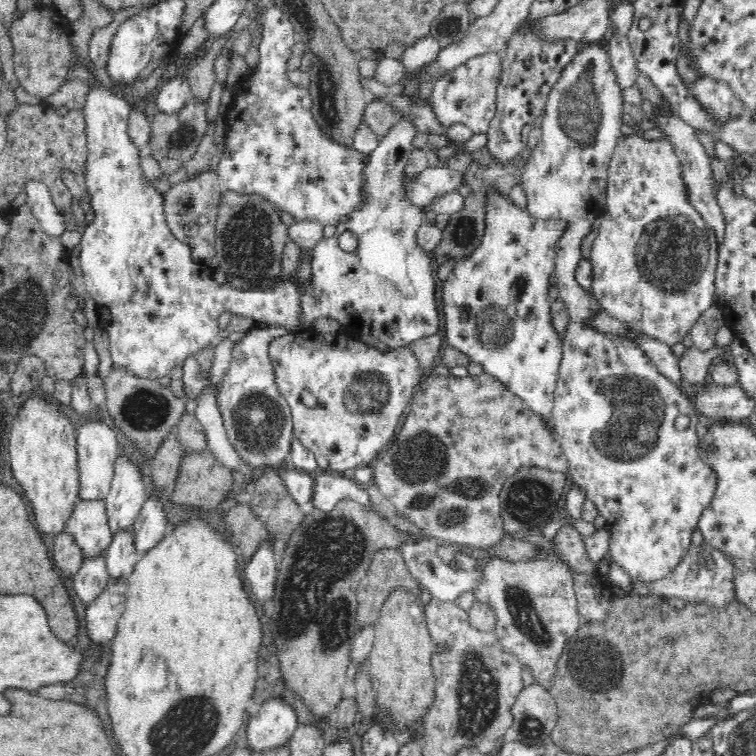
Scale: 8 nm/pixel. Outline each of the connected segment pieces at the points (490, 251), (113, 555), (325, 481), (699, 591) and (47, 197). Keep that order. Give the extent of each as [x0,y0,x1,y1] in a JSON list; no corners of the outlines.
[[438,193,568,437],[105,530,141,582],[309,471,368,513],[634,542,736,608],[24,180,66,236]]

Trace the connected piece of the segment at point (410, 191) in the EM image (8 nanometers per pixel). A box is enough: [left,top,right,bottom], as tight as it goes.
[405,165,465,209]

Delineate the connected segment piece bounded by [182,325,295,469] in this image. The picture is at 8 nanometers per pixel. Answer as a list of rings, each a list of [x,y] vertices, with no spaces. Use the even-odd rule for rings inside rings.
[[[251,326],[246,336],[232,346],[230,364],[220,382],[211,382],[211,369],[204,372],[195,356],[184,360],[182,382],[184,396],[197,404],[205,396],[206,389],[214,389],[214,401],[226,429],[230,444],[236,449],[240,460],[252,468],[281,469],[288,463],[291,442],[295,438],[291,408],[280,394],[274,365],[269,357],[269,346],[288,331],[282,327]]]

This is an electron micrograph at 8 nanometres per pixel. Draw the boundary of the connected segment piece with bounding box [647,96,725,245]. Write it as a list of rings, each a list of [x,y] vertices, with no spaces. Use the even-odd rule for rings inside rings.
[[[662,96],[660,100],[658,100],[656,112],[648,119],[647,126],[654,128],[658,126],[658,128],[668,136],[668,141],[673,144],[676,155],[683,167],[685,184],[687,184],[690,189],[689,201],[702,215],[702,218],[705,218],[705,221],[708,222],[710,226],[714,227],[719,245],[725,234],[725,222],[722,209],[716,198],[718,185],[716,185],[716,181],[712,177],[712,166],[710,166],[710,158],[708,154],[706,154],[705,146],[698,140],[698,136],[694,133],[694,128],[682,119],[680,115],[674,112],[671,106],[669,106],[669,102]]]

